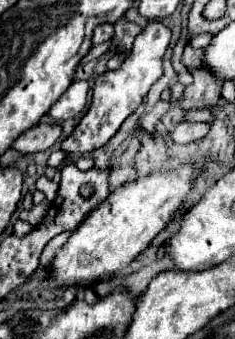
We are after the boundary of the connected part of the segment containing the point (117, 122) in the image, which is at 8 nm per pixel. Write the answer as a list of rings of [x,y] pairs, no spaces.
[[[148,21],[148,25],[134,39],[132,51],[122,63],[122,67],[116,71],[106,71],[96,79],[88,113],[82,117],[74,133],[62,143],[62,149],[66,153],[82,155],[82,153],[92,153],[94,149],[102,147],[118,131],[122,121],[140,107],[150,87],[162,77],[162,59],[170,47],[170,39],[172,39],[172,31],[164,23]]]

